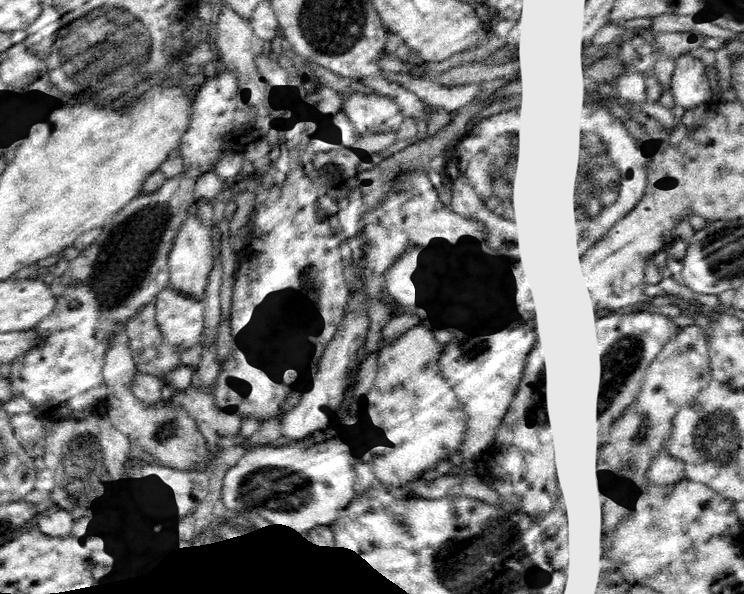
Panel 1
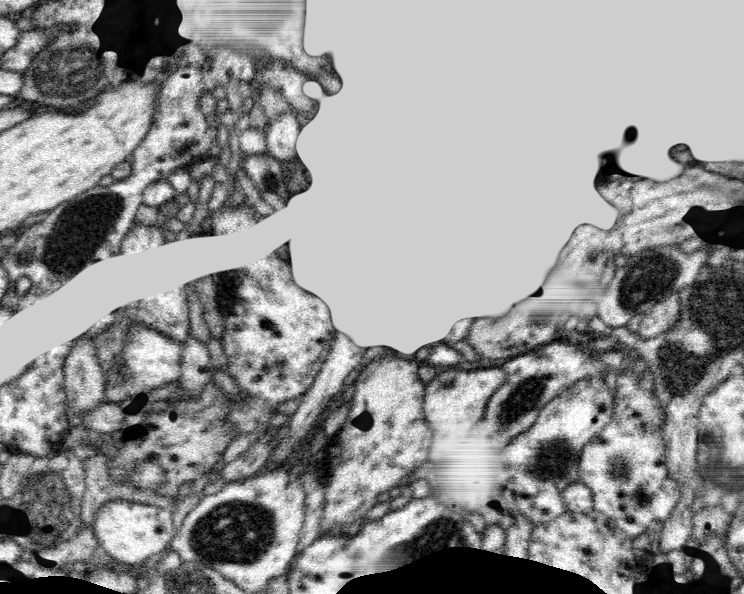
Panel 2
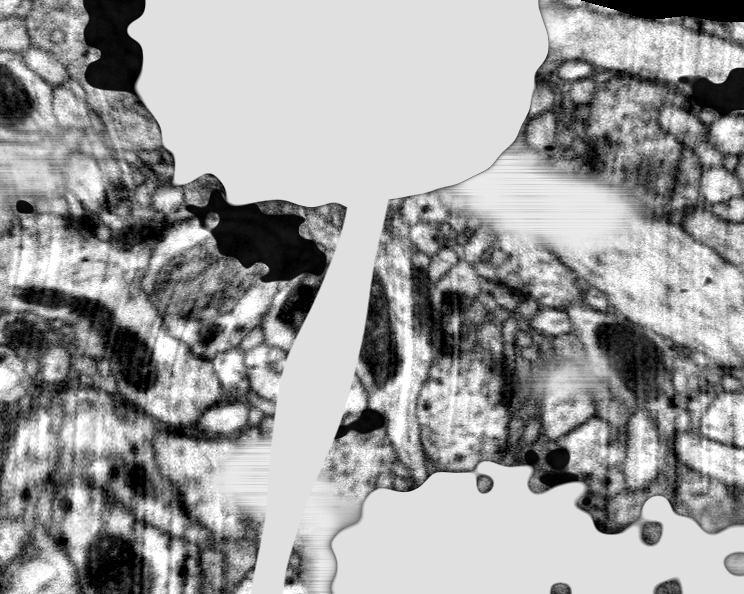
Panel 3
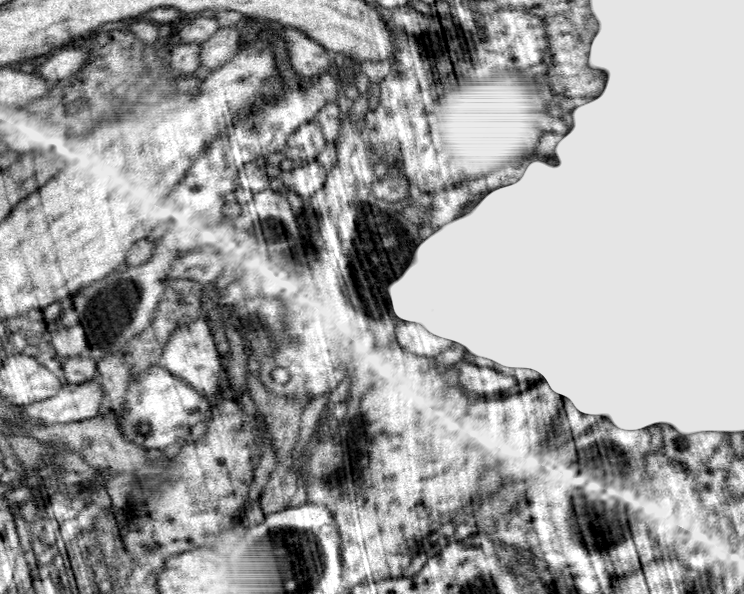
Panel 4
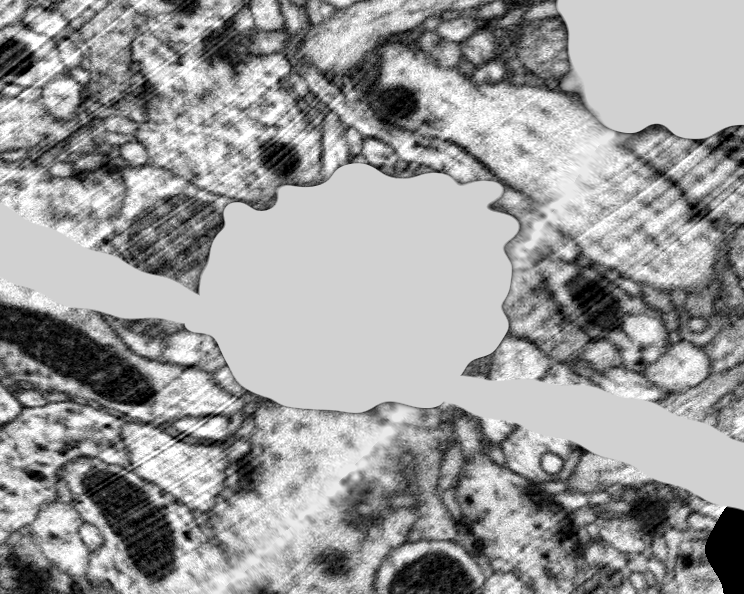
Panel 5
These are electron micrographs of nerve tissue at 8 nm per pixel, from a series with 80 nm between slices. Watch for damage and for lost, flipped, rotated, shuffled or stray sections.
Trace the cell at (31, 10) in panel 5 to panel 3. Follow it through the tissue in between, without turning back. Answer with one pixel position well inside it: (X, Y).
(43, 63)

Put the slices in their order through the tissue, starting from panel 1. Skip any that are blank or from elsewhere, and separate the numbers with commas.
1, 2, 3, 4, 5

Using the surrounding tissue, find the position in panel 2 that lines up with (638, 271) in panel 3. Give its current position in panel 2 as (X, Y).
(81, 149)

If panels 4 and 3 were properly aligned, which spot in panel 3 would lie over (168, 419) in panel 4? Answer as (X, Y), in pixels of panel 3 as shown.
(591, 471)

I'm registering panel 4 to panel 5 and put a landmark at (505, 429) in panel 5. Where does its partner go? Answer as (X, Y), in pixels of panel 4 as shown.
(196, 391)

